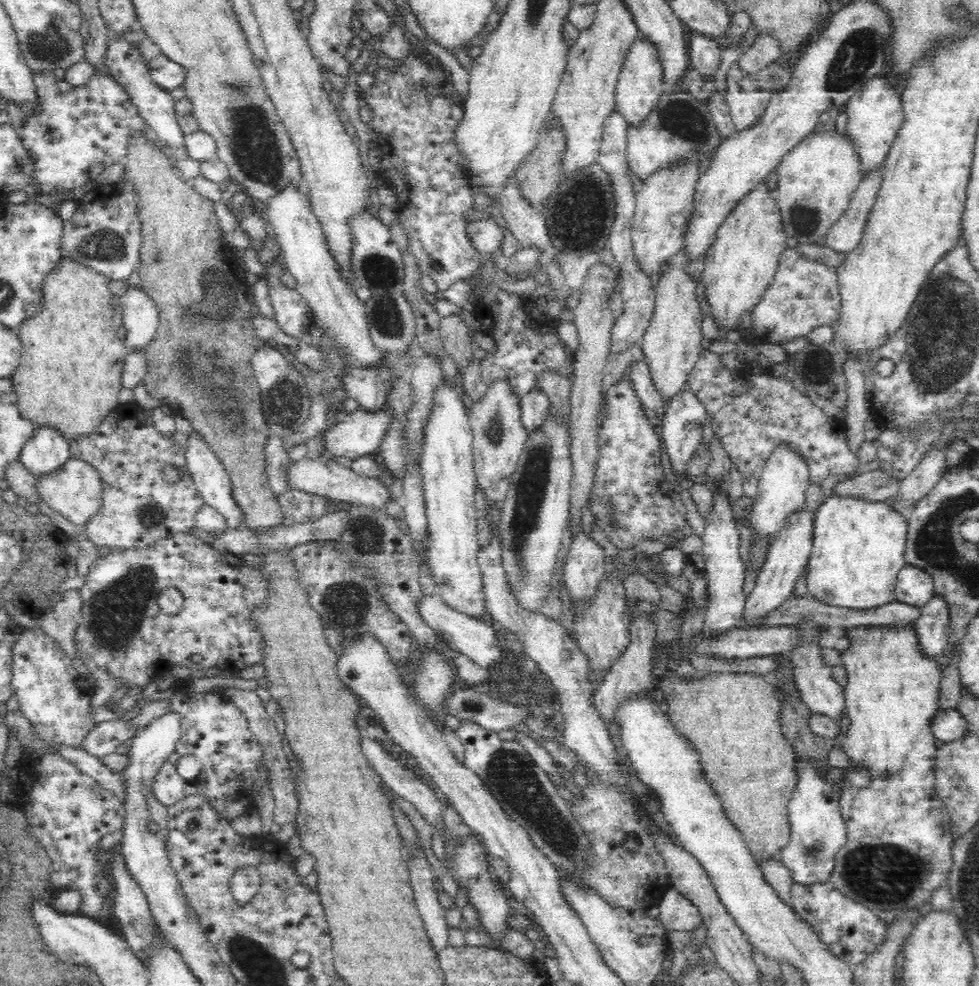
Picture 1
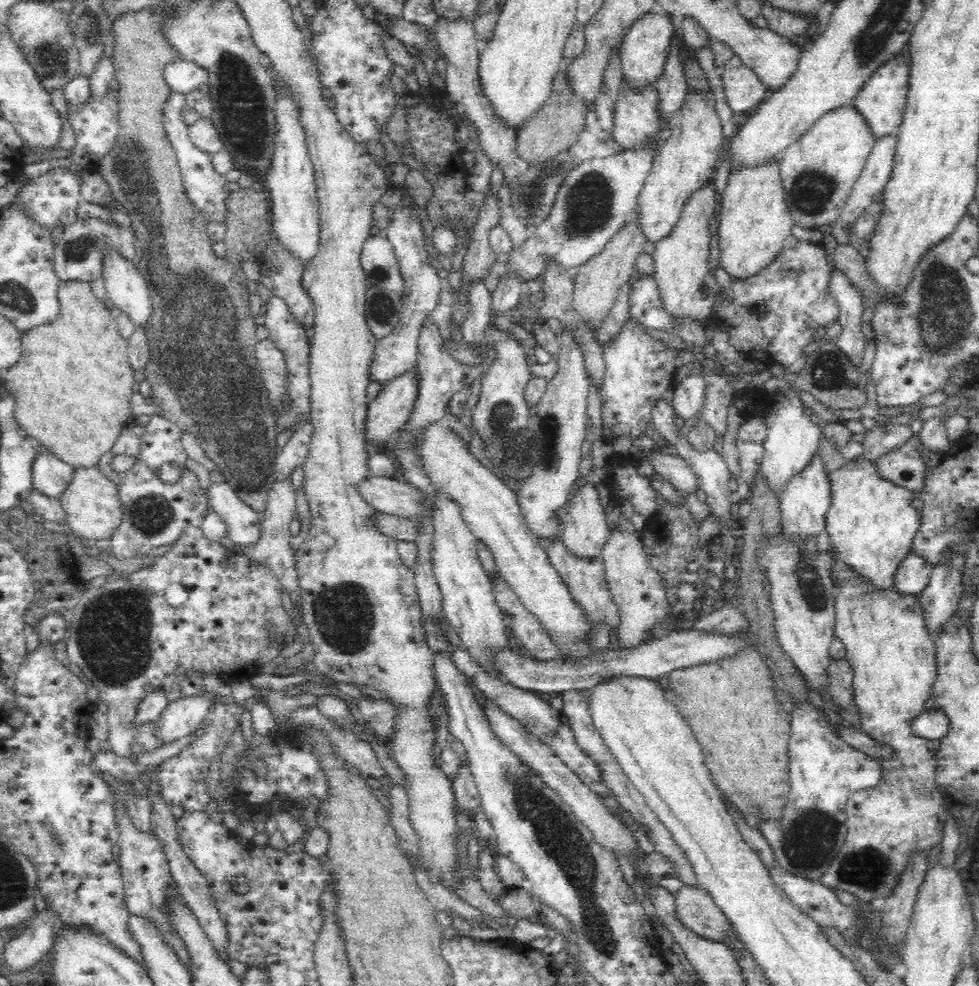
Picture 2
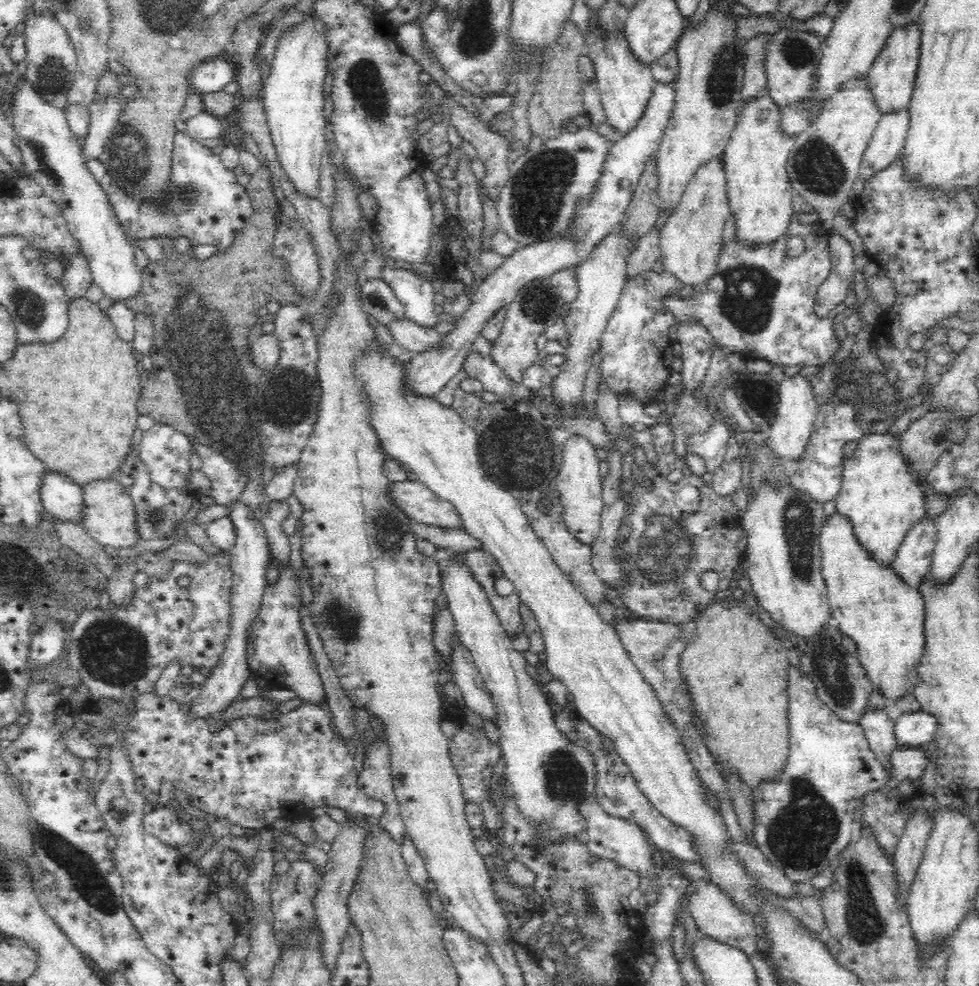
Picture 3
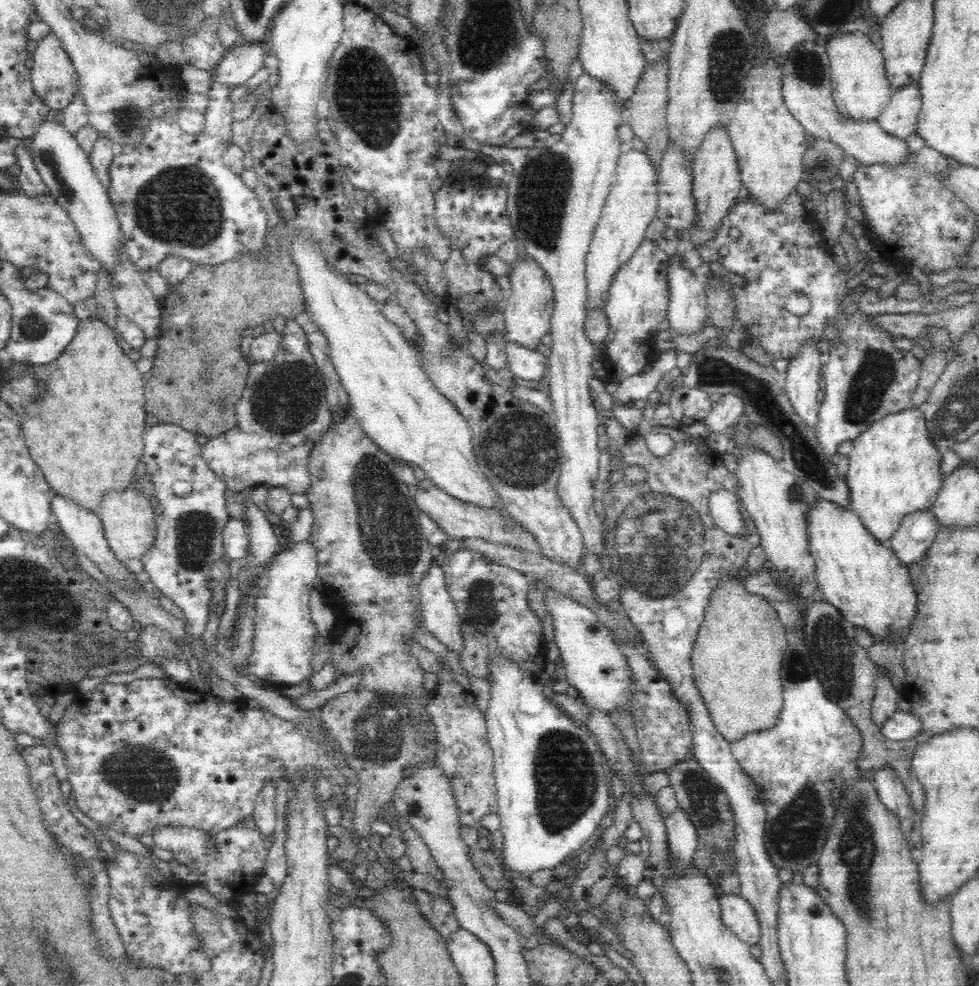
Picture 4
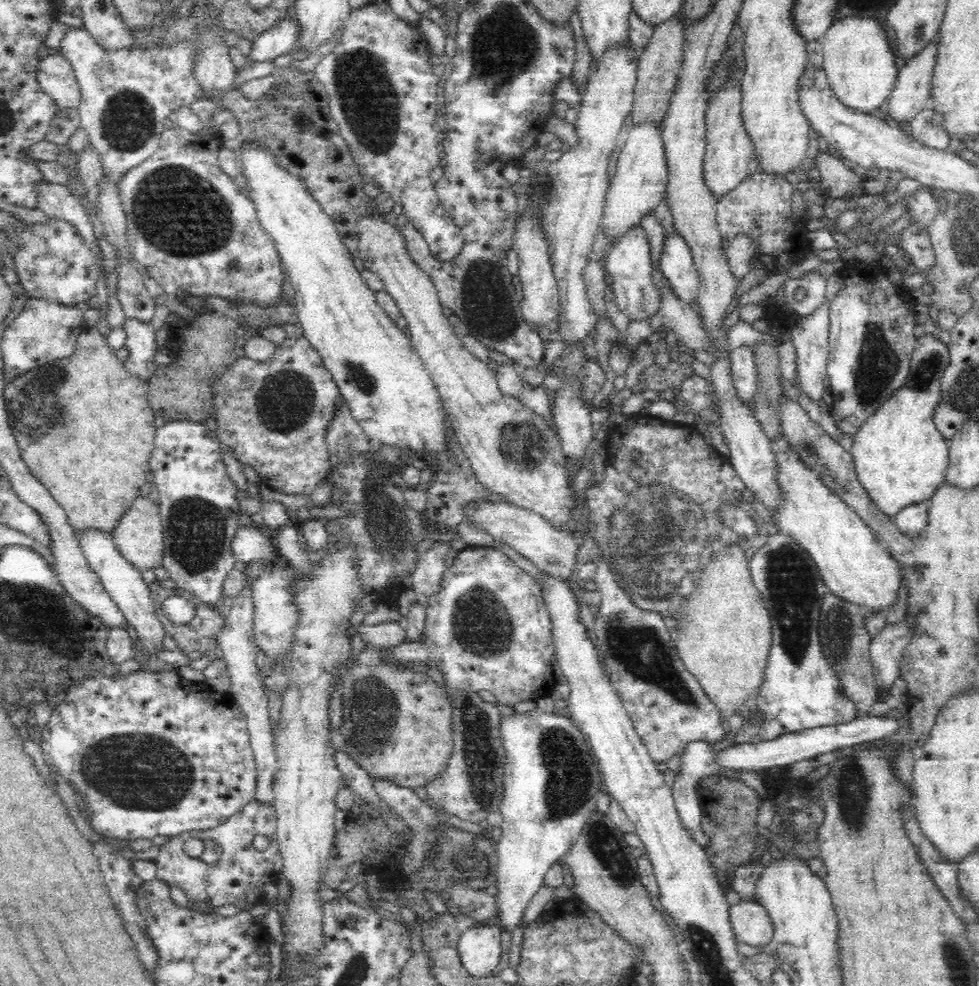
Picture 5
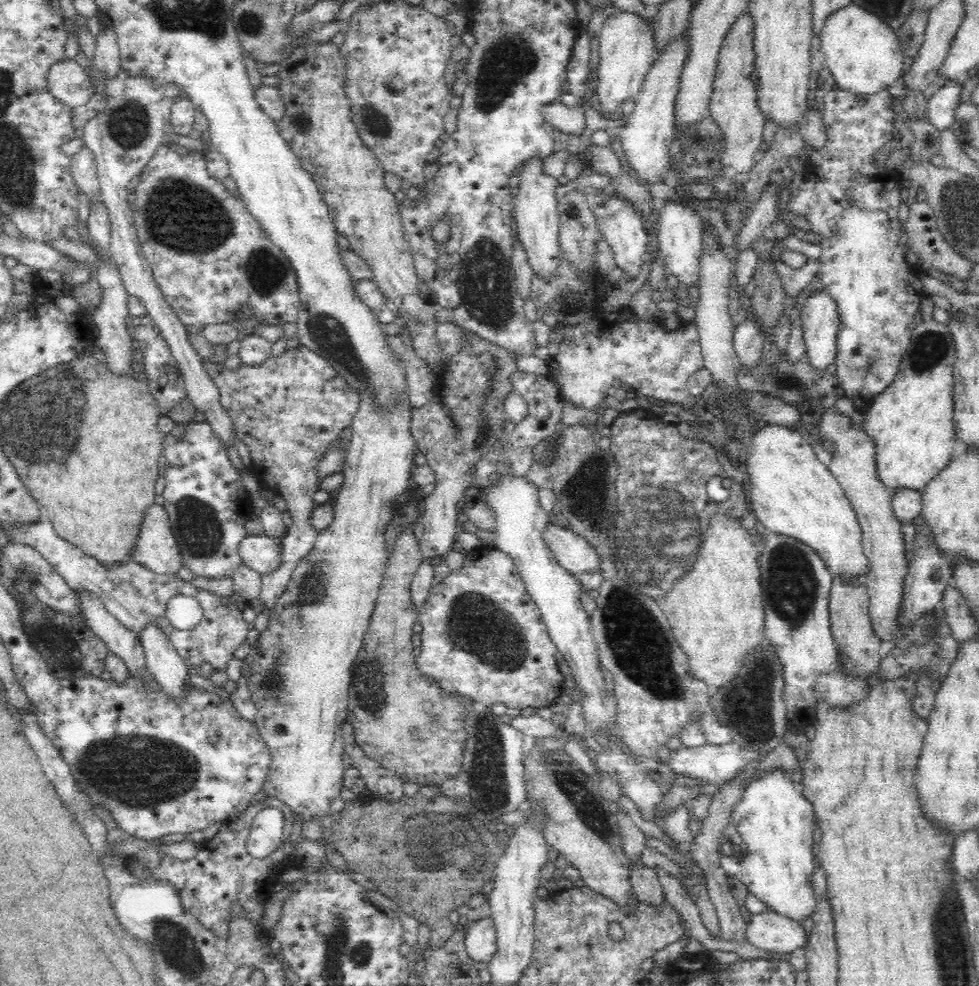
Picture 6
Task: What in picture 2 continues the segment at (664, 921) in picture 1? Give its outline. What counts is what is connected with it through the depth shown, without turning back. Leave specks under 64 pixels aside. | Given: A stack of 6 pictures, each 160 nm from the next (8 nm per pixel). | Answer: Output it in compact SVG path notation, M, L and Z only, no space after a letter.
M684 885L672 895L672 917L684 929L712 941L717 938L720 924L729 924L708 892L704 894Z

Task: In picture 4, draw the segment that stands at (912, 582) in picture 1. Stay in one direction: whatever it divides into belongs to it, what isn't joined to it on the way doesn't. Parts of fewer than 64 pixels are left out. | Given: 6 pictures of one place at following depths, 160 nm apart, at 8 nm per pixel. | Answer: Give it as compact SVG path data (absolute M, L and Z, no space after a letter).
M924 510L918 513L907 514L901 528L892 538L891 552L898 560L900 566L909 568L910 565L918 565L928 556L928 549L936 544L940 527L932 510Z

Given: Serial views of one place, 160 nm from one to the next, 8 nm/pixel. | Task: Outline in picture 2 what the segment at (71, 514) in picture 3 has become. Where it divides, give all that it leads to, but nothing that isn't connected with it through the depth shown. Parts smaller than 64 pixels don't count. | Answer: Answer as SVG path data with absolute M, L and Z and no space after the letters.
M41 443L31 464L31 482L41 492L56 498L68 485L73 468L53 448Z

